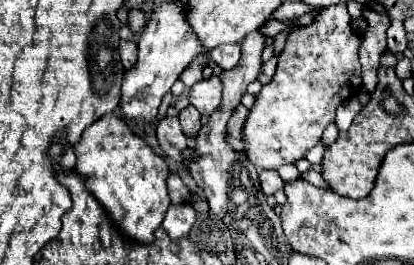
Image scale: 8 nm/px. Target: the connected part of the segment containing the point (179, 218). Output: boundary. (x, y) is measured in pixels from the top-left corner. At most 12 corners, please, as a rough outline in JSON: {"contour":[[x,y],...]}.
{"contour":[[172,203],[162,229],[178,241],[196,223],[192,205]]}

